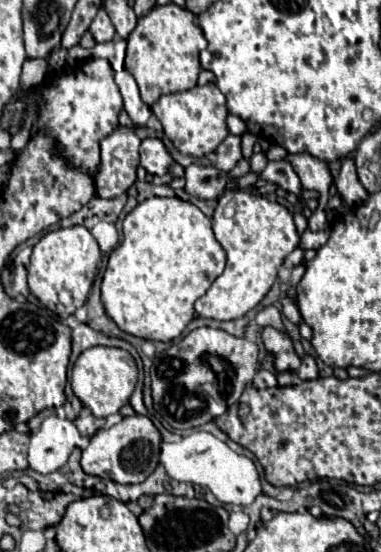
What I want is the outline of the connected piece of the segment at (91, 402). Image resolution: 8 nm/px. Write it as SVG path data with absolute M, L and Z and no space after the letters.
M93 346L83 350L77 362L73 364L73 374L71 374L73 392L81 400L81 404L89 408L91 414L97 418L107 418L109 414L117 414L129 402L135 384L137 384L135 358L121 348Z

